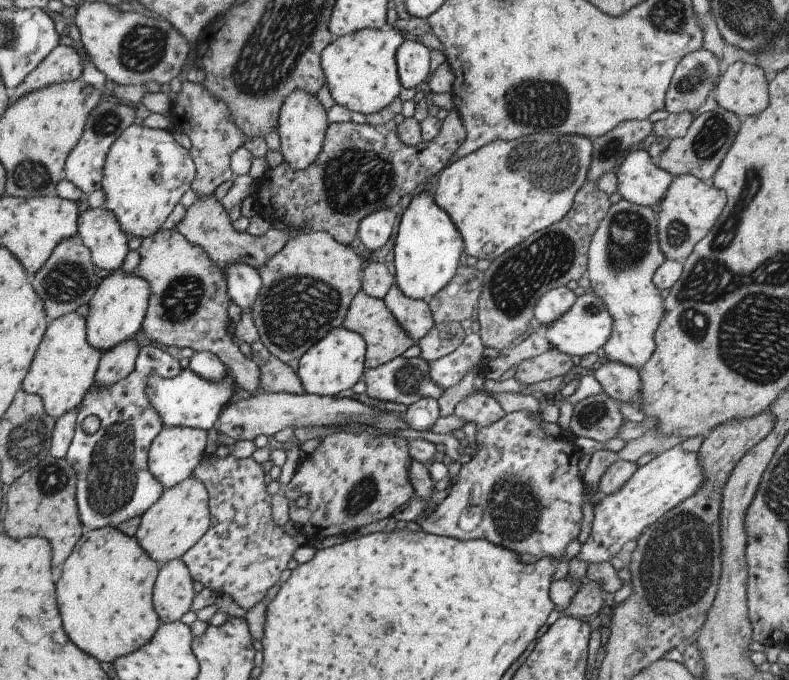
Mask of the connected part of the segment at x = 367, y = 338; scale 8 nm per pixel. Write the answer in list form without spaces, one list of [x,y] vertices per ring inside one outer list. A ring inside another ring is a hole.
[[[361,289],[351,299],[345,318],[341,324],[346,329],[356,332],[365,343],[364,366],[371,368],[382,365],[392,358],[403,354],[409,346],[415,344],[404,328],[396,321],[383,299],[367,296]]]

